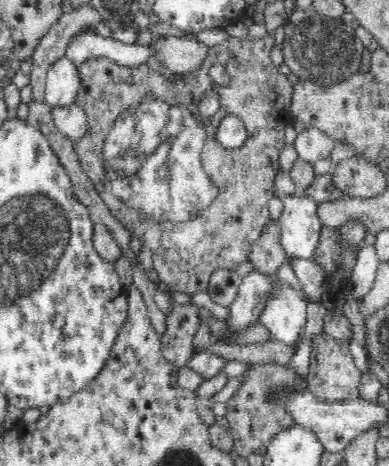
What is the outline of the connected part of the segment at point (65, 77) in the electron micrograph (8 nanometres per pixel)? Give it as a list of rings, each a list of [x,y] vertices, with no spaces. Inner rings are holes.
[[[65,55],[48,67],[44,101],[54,108],[67,108],[75,103],[81,86],[79,69]]]

